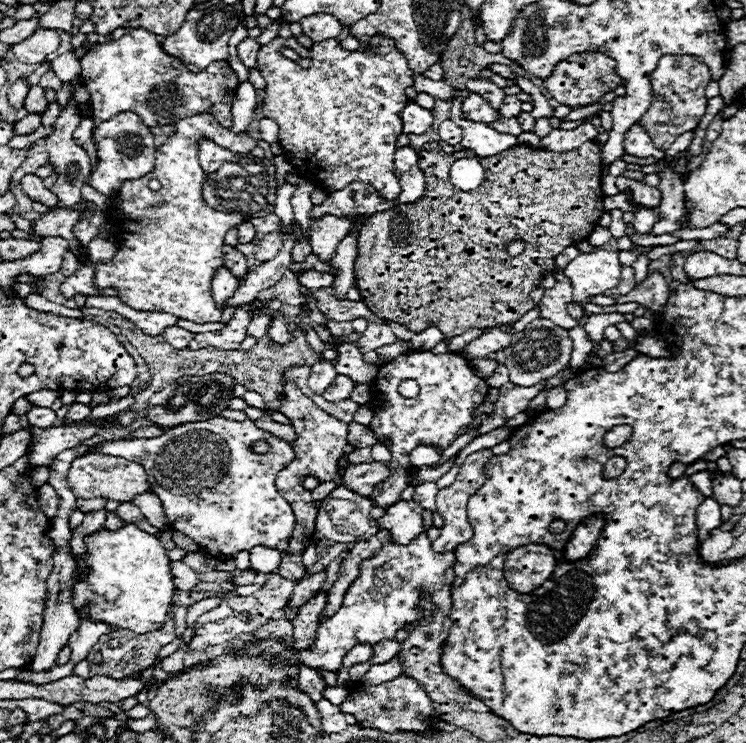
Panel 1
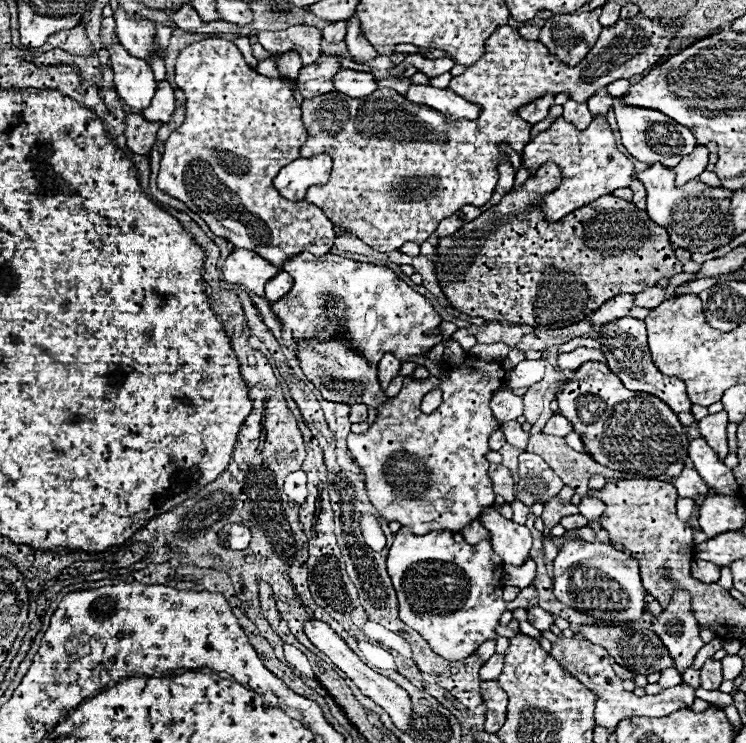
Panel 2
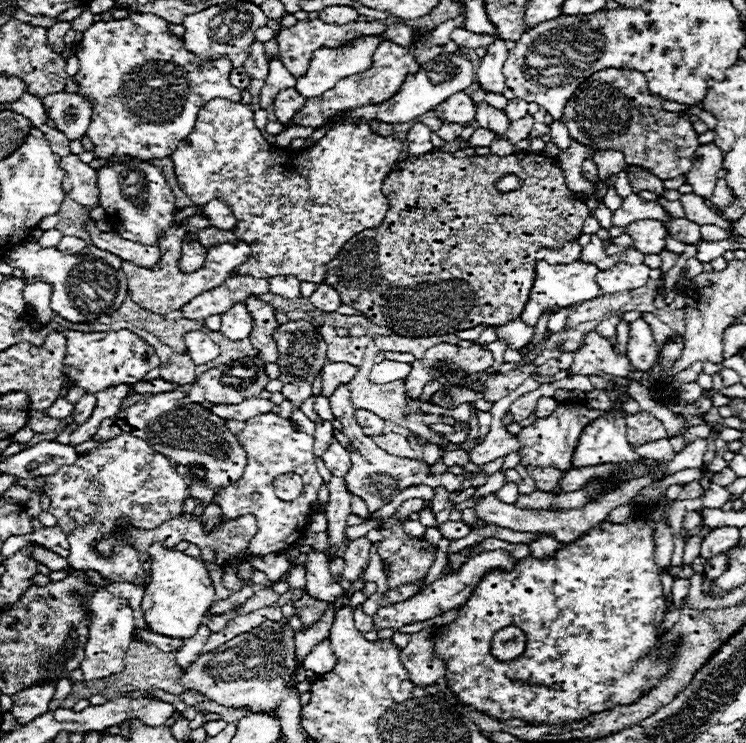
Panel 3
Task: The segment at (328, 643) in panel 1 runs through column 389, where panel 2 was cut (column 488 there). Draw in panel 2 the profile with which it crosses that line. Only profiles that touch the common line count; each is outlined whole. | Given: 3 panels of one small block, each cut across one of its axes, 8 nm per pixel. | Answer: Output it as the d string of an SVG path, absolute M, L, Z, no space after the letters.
M400 528L388 554L388 574L398 594L400 620L426 638L430 648L446 660L462 660L486 640L496 640L496 628L506 602L502 600L502 560L490 542L470 546L454 542L450 532L414 536Z

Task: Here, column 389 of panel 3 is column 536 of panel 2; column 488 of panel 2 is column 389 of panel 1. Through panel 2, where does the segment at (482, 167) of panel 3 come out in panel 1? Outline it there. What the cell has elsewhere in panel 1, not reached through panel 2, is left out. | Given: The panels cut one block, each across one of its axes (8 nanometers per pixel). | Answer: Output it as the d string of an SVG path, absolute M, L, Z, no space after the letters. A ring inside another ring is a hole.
M438 142L424 144L422 150L418 150L418 166L426 180L424 198L412 204L398 204L386 212L376 212L360 230L354 278L362 300L378 318L398 322L412 332L434 326L450 338L470 328L488 330L514 324L534 308L530 292L544 276L544 270L554 268L554 258L566 246L588 238L604 214L602 184L596 180L596 172L598 178L602 178L600 148L596 142L586 142L572 152L512 146L500 154L480 158L486 174L482 184L470 192L450 184L448 170L452 162L460 158L468 158L468 150L446 154ZM518 238L526 242L526 250L510 258L504 246Z

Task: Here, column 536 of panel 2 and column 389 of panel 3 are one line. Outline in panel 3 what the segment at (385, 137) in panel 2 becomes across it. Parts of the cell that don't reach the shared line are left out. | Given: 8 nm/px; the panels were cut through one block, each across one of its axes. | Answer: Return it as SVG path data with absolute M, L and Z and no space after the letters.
M384 40L376 48L376 54L372 56L372 68L370 70L366 70L364 74L356 74L352 78L344 78L330 92L324 92L318 98L306 100L304 110L300 110L300 114L296 114L296 118L292 118L292 122L288 122L288 124L302 124L302 126L318 128L324 124L324 120L328 120L338 110L350 110L350 108L386 102L388 98L392 98L392 94L396 94L396 90L402 86L406 76L414 74L416 70L418 70L418 62L414 60L414 56L406 48L402 48L400 44L394 44L390 40Z

